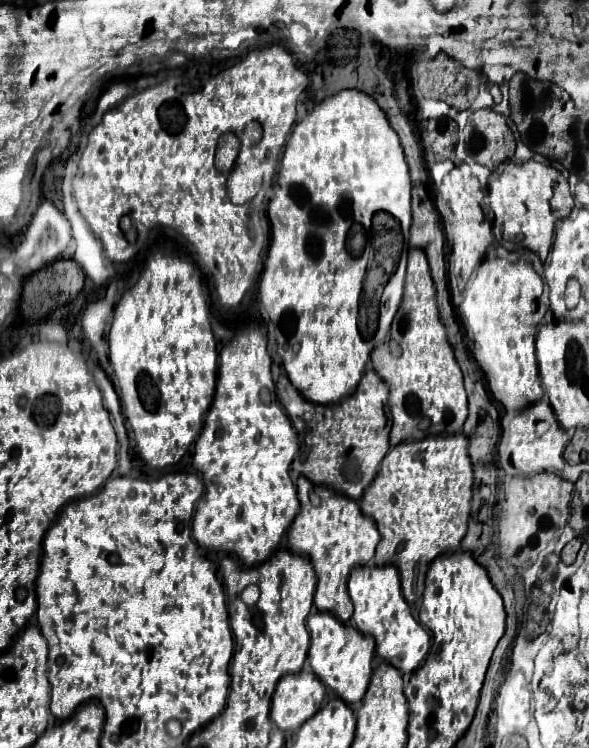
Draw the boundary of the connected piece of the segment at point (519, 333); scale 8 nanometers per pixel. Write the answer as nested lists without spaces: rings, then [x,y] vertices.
[[[522,256],[516,262],[508,262],[504,258],[486,258],[480,264],[480,268],[472,274],[472,280],[466,284],[464,302],[460,306],[460,320],[464,324],[468,340],[472,342],[472,354],[476,358],[476,364],[484,370],[494,400],[510,416],[544,398],[544,388],[540,384],[536,360],[536,332],[548,312],[546,302],[542,302],[542,286],[544,284],[540,276],[534,272],[532,264],[528,264]]]

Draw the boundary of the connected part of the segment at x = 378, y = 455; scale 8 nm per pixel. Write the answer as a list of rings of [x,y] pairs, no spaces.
[[[368,368],[350,398],[342,400],[338,406],[320,406],[296,394],[288,376],[282,374],[276,382],[276,398],[286,410],[300,440],[300,452],[292,464],[292,472],[308,478],[312,484],[326,484],[326,488],[360,502],[364,490],[378,474],[382,458],[390,450],[390,418],[386,414],[388,390],[380,376]]]

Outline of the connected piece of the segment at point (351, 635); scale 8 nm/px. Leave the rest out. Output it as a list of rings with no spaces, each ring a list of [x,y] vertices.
[[[316,612],[308,618],[308,632],[310,632],[310,652],[308,662],[312,672],[322,680],[326,688],[330,688],[340,700],[346,704],[358,704],[372,676],[372,658],[374,658],[374,640],[356,632],[350,624],[340,624],[328,612]]]

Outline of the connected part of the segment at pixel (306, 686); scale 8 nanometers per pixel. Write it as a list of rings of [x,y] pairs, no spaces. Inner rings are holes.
[[[312,672],[288,674],[280,680],[272,704],[270,720],[280,730],[298,730],[308,718],[312,718],[326,696],[326,688],[312,676]]]

